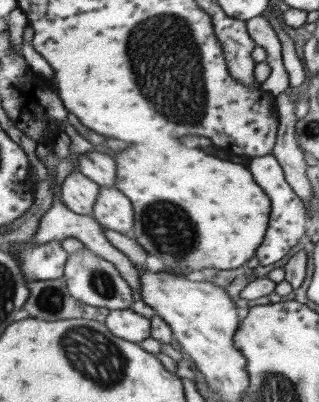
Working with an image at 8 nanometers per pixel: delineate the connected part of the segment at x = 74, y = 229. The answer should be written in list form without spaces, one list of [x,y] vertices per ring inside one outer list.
[[[54,197],[52,205],[48,207],[48,210],[46,210],[44,215],[39,219],[37,230],[35,234],[32,235],[32,243],[46,243],[54,240],[61,241],[66,237],[79,240],[84,249],[88,249],[90,252],[96,253],[108,262],[111,262],[124,281],[130,285],[132,301],[137,301],[141,298],[139,274],[137,270],[122,252],[114,248],[114,246],[106,240],[104,233],[102,233],[102,227],[96,222],[96,219],[92,216],[74,214],[74,212],[66,208],[66,205],[61,201],[60,197]]]

